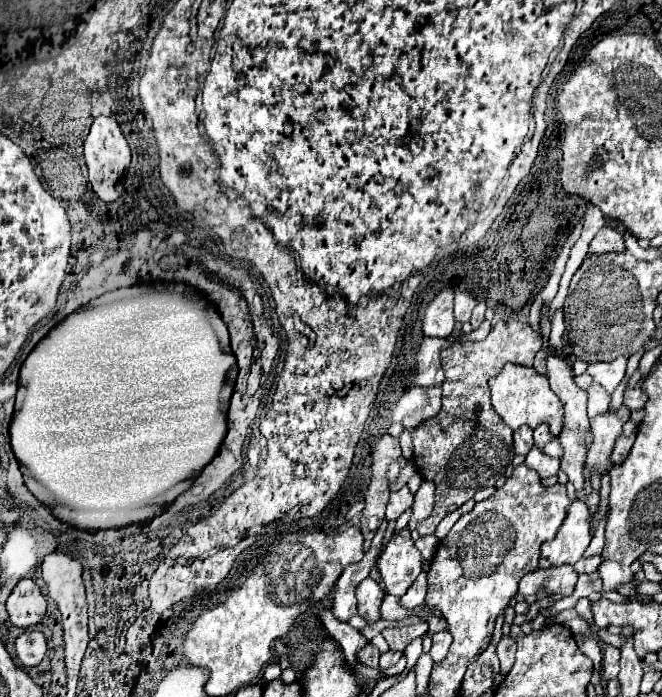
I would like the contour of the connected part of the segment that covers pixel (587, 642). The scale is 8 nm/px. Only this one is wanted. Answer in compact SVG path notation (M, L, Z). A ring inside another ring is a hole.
M585 638L577 640L579 650L585 654L594 664L594 669L600 669L602 662L602 649L597 640Z

